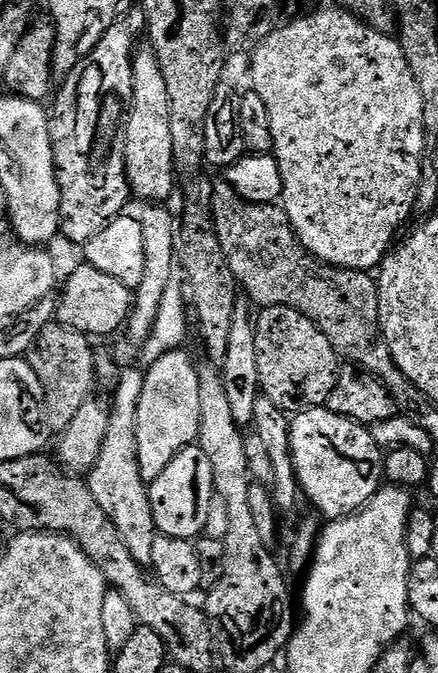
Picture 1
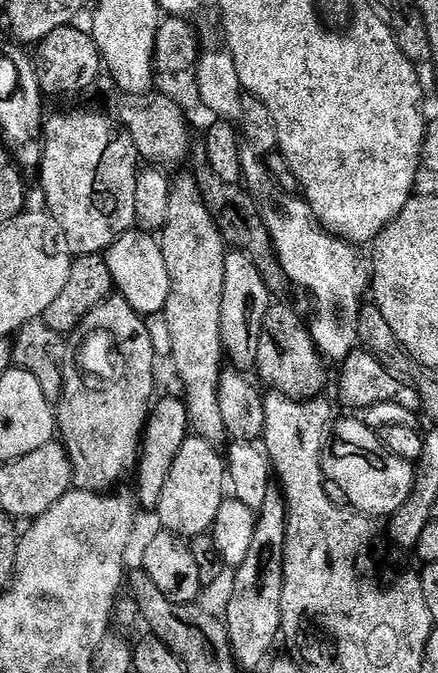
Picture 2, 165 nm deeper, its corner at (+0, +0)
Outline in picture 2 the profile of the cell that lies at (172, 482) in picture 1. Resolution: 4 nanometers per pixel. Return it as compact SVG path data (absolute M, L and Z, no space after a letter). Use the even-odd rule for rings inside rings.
M192 434L184 441L170 474L166 477L166 486L162 486L162 498L158 515L159 527L166 532L173 532L181 538L191 538L207 533L212 523L218 518L218 510L226 499L226 464L217 449L211 444Z

